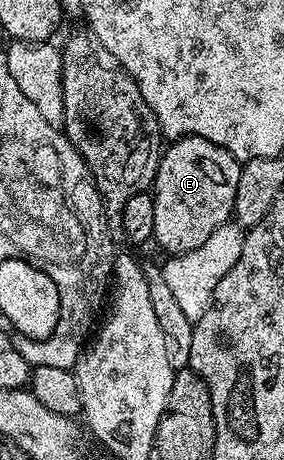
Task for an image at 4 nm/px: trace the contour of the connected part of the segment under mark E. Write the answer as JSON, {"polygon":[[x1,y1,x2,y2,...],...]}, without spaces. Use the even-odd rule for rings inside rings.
{"polygon":[[179,137,171,140,163,148,152,186,156,211,153,244,158,244,166,255,187,253,200,247,216,227,231,220,241,170,242,165,227,149,208,139]]}

